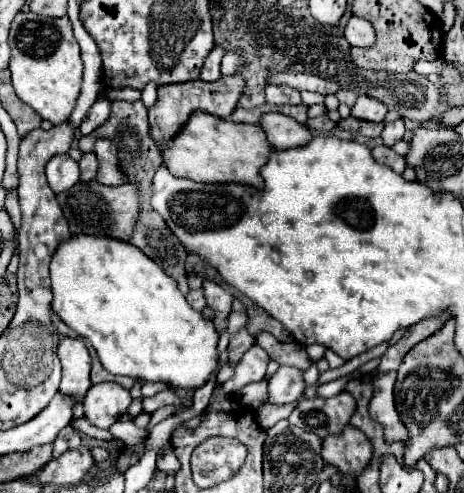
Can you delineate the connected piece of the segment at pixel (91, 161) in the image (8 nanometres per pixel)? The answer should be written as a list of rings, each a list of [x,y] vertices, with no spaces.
[[[93,153],[83,155],[79,167],[81,167],[81,181],[93,181],[97,173],[97,157]]]

